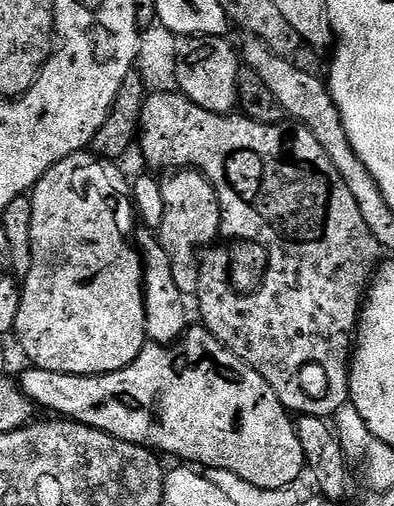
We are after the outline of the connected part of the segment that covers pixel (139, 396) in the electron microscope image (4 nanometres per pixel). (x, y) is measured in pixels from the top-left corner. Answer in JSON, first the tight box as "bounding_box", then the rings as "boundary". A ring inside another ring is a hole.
{"bounding_box":[21,327,307,489],"boundary":[[[188,327],[178,344],[148,343],[129,366],[106,372],[104,376],[74,376],[28,367],[28,372],[21,376],[23,392],[40,409],[48,408],[51,411],[48,413],[96,428],[118,440],[150,448],[164,457],[176,456],[179,459],[176,461],[203,470],[233,471],[257,487],[290,489],[307,467],[292,413],[287,411],[269,382],[265,382],[257,370],[234,356],[206,327],[198,327]]]}

